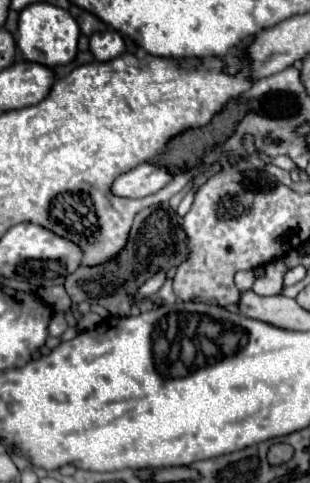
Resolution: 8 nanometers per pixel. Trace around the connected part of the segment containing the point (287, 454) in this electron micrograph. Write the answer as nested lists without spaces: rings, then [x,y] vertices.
[[[274,444],[268,452],[270,464],[282,464],[282,462],[288,462],[290,458],[292,458],[292,448],[288,444]]]

